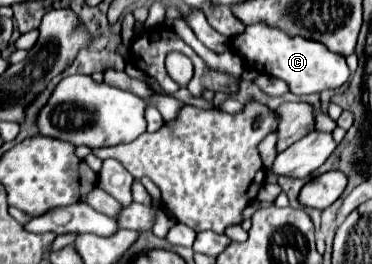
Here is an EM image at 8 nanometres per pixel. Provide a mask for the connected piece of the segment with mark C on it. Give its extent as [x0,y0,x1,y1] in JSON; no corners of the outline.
[229,22,349,96]

